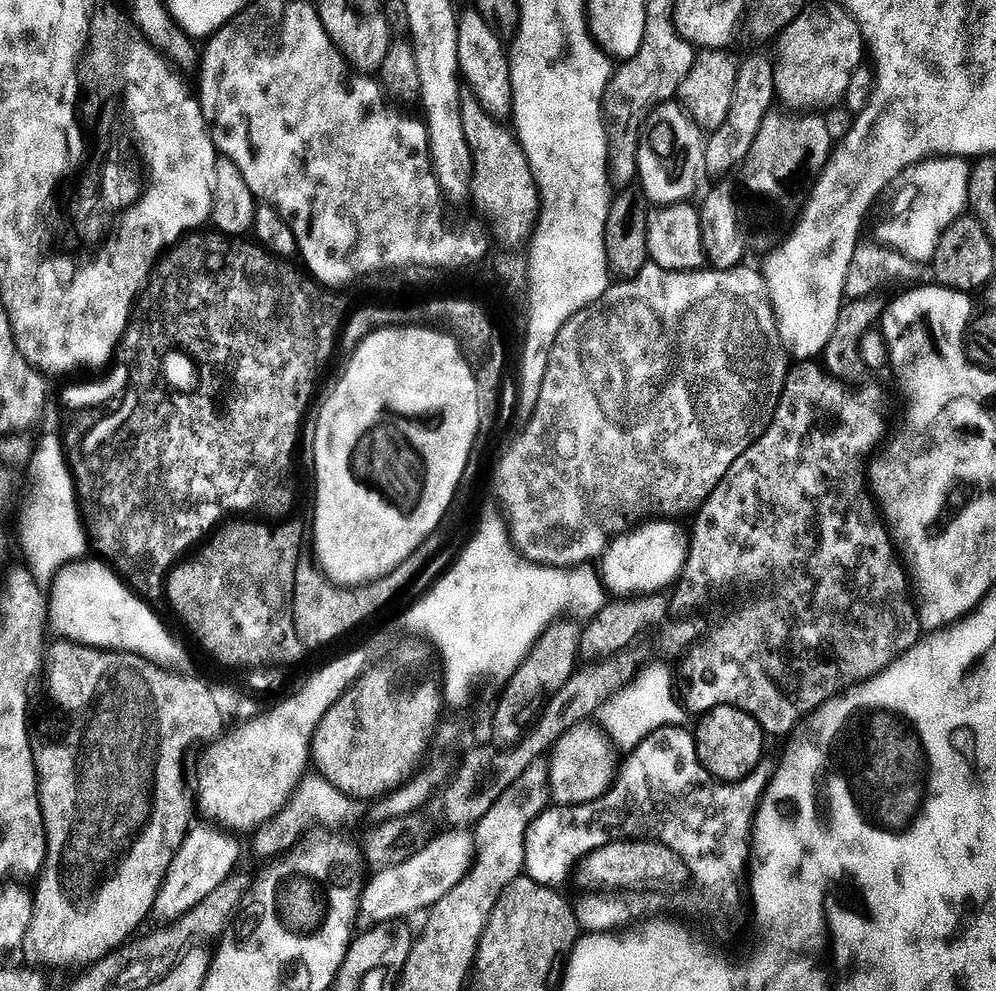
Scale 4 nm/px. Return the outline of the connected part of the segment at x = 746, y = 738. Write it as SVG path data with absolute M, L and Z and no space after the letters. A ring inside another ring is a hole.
M722 705L700 716L700 725L694 728L696 754L701 766L713 780L731 782L744 780L756 768L761 767L766 734L760 723L750 714L739 712L730 705Z

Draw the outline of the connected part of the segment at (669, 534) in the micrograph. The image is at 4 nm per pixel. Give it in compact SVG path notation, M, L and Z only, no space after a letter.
M652 518L625 532L624 535L617 536L608 545L599 561L598 571L605 589L611 595L613 592L613 597L635 598L663 593L683 577L690 555L690 536L676 524L679 523L668 518Z

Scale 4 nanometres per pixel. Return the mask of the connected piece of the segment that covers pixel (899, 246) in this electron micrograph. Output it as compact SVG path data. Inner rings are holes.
M954 156L929 158L908 169L888 212L888 220L881 222L875 239L884 247L902 253L908 261L927 265L934 258L945 230L969 211L971 177L969 161Z

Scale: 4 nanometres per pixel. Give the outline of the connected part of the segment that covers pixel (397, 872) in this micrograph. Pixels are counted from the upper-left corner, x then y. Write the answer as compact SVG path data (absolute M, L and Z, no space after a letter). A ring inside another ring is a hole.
M467 829L439 833L418 855L406 862L375 873L363 892L363 919L373 925L423 913L446 896L472 868L476 856L475 835Z

